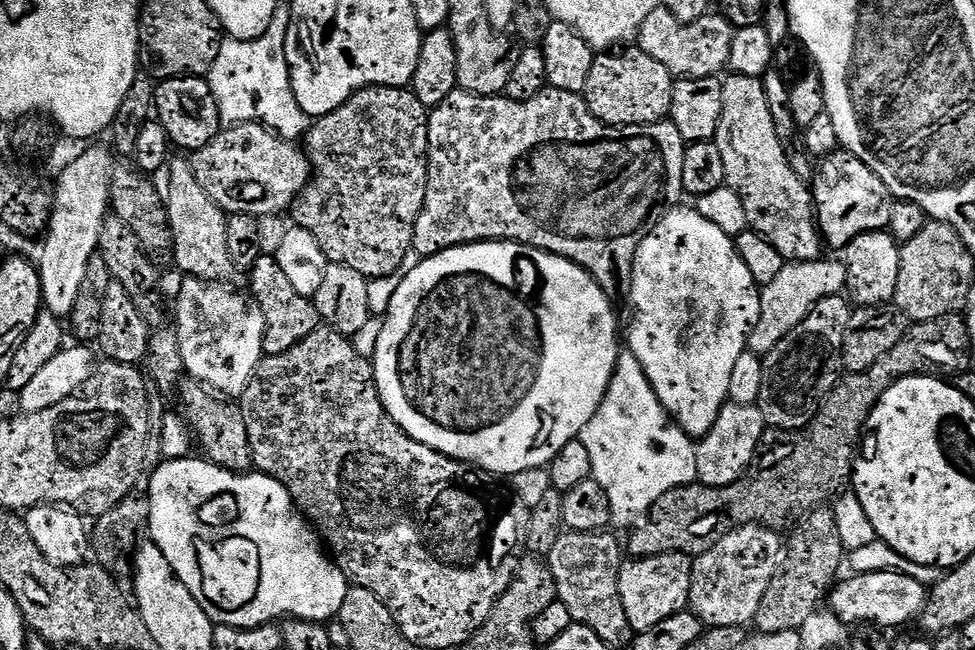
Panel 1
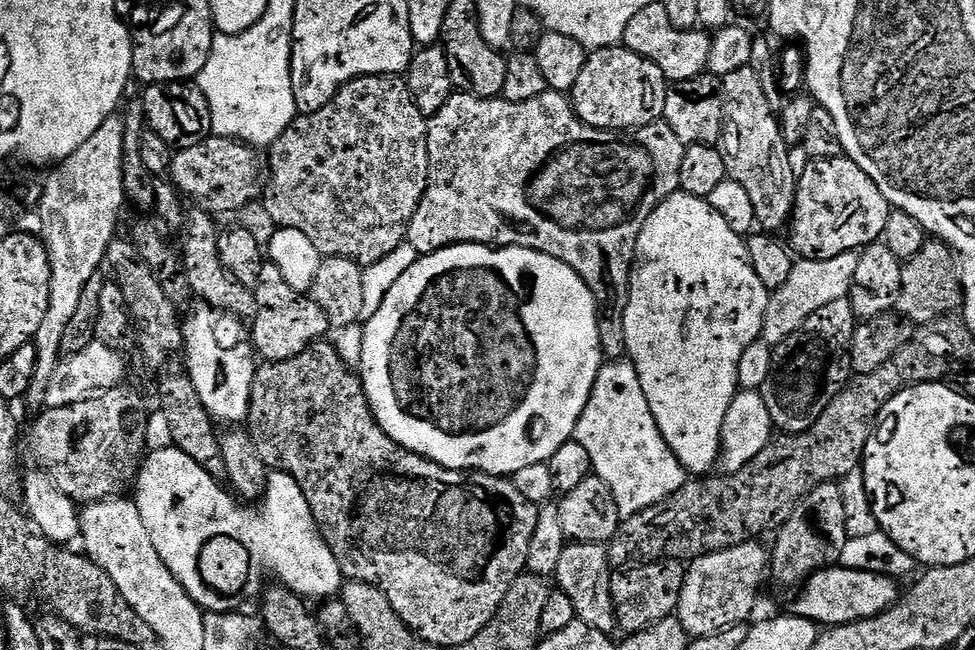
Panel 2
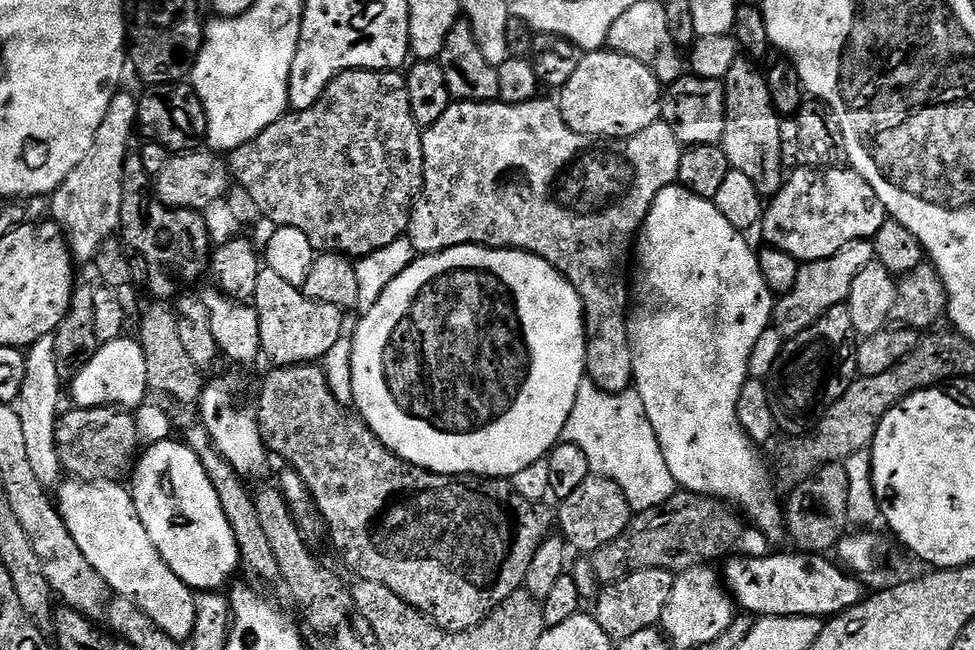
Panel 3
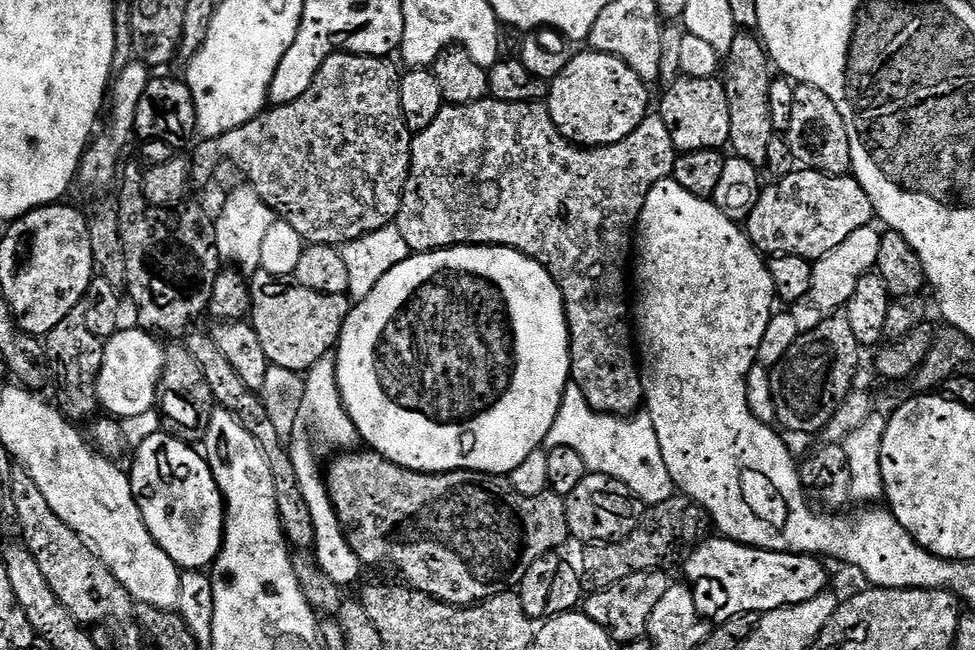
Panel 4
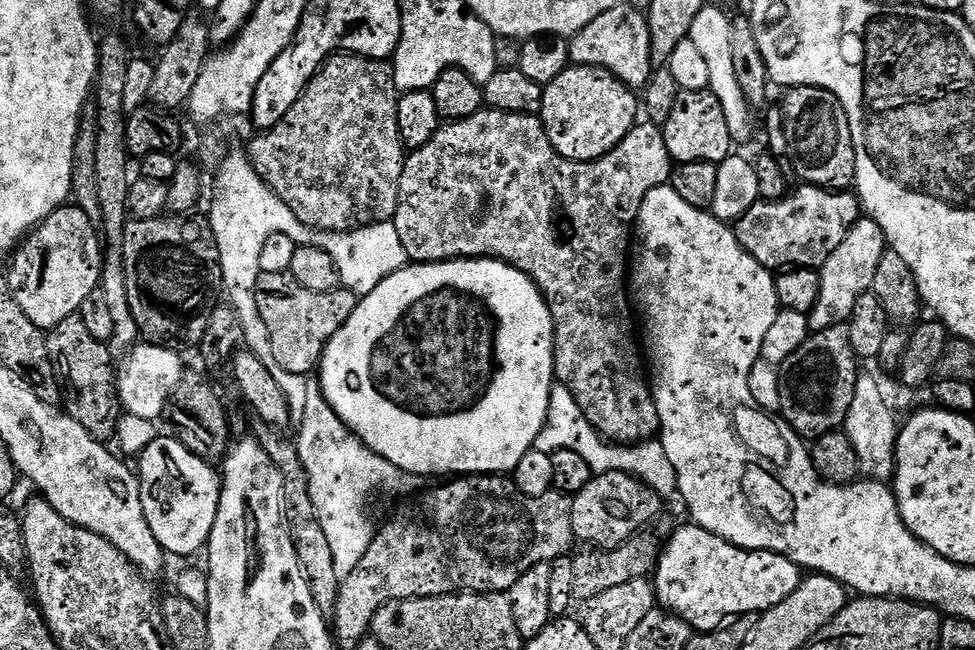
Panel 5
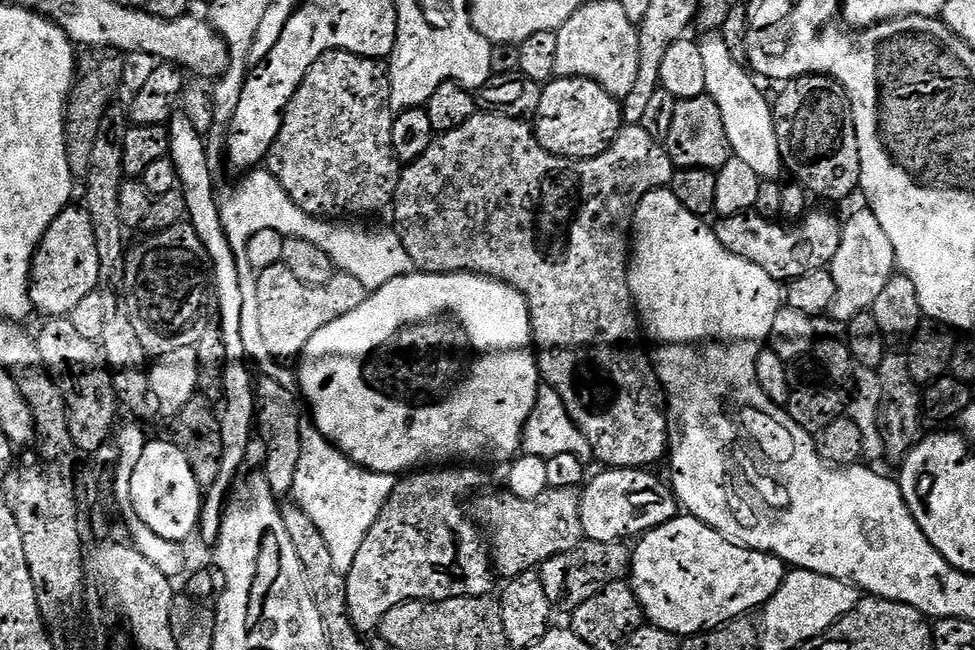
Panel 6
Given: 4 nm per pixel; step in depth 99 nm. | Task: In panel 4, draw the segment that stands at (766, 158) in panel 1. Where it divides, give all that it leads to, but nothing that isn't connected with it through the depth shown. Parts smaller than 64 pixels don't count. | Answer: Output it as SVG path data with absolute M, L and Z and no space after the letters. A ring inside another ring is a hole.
M738 34L734 38L722 64L722 79L726 98L730 102L731 147L736 147L735 151L750 163L757 166L763 165L766 146L774 138L771 115L768 113L770 86L774 76L770 71L768 50L755 35Z

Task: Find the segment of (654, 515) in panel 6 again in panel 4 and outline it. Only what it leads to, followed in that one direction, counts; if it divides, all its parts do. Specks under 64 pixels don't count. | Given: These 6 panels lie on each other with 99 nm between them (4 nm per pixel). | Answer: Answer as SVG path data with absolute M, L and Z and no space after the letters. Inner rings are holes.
M589 474L584 477L582 482L578 482L575 490L566 497L568 506L568 530L573 537L576 536L580 540L585 540L585 545L594 544L611 544L617 540L623 540L635 530L636 525L640 523L642 515L642 505L632 491L629 490L622 482L618 482L609 476L598 476Z

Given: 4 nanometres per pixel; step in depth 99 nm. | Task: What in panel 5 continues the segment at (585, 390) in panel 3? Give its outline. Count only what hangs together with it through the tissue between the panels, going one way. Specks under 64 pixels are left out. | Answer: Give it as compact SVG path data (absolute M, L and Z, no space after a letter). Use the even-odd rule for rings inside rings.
M556 382L552 385L548 417L536 439L535 451L553 453L558 450L574 450L590 466L593 474L601 472L621 472L641 480L650 486L662 498L676 496L676 471L670 466L670 457L667 456L664 444L659 438L641 440L635 444L614 444L611 440L604 439L597 428L586 418L582 406L570 394L566 385Z

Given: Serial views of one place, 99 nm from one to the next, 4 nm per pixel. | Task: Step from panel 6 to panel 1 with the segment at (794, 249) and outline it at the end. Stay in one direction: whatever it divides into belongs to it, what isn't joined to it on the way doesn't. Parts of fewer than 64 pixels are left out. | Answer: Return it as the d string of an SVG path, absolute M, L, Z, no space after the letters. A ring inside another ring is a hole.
M837 150L819 161L810 184L816 223L823 243L844 250L859 235L885 231L890 222L894 197L892 191L857 156Z

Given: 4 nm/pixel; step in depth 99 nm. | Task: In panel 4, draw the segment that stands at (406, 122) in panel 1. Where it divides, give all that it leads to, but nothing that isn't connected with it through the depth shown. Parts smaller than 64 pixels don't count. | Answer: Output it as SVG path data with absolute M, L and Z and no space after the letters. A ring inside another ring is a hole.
M335 52L332 56L327 56L322 62L322 66L312 79L311 86L300 95L294 102L289 104L278 104L269 107L267 110L254 117L250 122L230 130L225 136L214 139L201 139L192 149L192 156L189 157L189 187L193 190L209 189L214 171L218 166L229 163L241 177L246 181L247 187L252 188L258 194L266 206L275 212L279 219L284 220L304 239L305 245L309 244L331 244L333 246L343 246L368 236L372 232L377 232L389 227L395 221L400 203L404 197L404 187L408 181L408 171L412 165L412 137L409 132L404 115L402 114L402 98L400 97L401 69L396 69L392 65L393 61L388 58L378 56L356 56L352 52Z

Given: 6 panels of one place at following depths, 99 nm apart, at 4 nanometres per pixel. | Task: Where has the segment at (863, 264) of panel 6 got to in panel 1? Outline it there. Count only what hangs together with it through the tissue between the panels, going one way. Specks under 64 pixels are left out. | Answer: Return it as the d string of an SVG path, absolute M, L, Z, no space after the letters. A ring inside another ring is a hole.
M821 258L802 264L785 263L782 274L778 274L774 282L763 285L758 326L754 326L750 334L748 351L763 358L767 352L774 350L774 346L778 346L778 342L782 342L782 338L786 338L786 334L794 330L794 326L798 326L808 317L812 307L822 302L822 298L839 296L845 291L847 272L848 269L839 259L836 261Z

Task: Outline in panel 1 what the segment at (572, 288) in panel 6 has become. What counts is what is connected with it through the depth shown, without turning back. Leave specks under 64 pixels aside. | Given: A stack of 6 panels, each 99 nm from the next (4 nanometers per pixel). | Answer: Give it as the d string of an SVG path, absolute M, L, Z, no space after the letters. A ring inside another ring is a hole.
M549 86L526 102L514 102L513 100L509 100L508 97L503 94L499 96L475 96L469 92L457 90L450 94L450 98L446 98L446 102L442 102L436 108L431 109L430 115L428 116L428 185L426 186L426 202L422 206L418 222L414 226L412 251L417 252L417 254L423 258L425 256L438 254L447 248L458 248L461 244L479 244L490 240L502 240L514 244L525 244L531 248L540 248L543 252L552 252L556 256L561 256L570 262L574 262L582 270L586 270L594 278L594 282L598 282L598 286L606 293L609 300L613 302L619 302L619 300L627 301L632 295L634 254L638 250L642 238L646 238L646 234L650 234L650 230L654 230L654 226L658 226L658 222L662 217L683 201L680 199L685 199L686 193L682 186L682 158L684 157L685 147L686 141L682 138L682 134L678 134L678 130L671 124L671 122L661 122L659 124L635 124L634 126L626 126L625 128L613 128L607 124L603 124L598 118L594 118L594 114L588 109L588 103L584 101L583 95L575 92L563 92L562 90Z

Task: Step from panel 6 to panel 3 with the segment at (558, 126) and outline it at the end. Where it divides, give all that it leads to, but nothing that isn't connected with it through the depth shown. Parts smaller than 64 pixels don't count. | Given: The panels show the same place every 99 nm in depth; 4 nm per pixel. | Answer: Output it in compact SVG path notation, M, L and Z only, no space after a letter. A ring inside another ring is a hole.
M611 50L584 52L570 82L558 90L560 113L570 130L609 140L624 140L657 123L661 119L661 99L662 85L652 71L638 58Z

